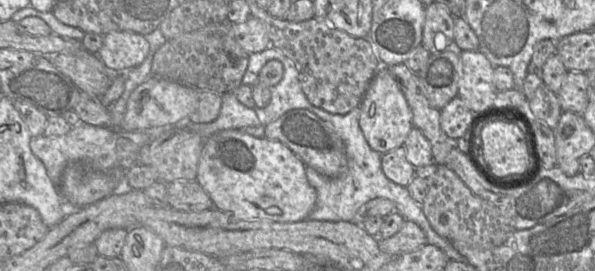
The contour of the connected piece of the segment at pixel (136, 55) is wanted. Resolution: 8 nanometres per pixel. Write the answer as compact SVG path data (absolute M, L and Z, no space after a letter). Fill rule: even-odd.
M114 31L103 35L103 43L97 56L112 74L139 66L149 53L149 43L141 34Z

